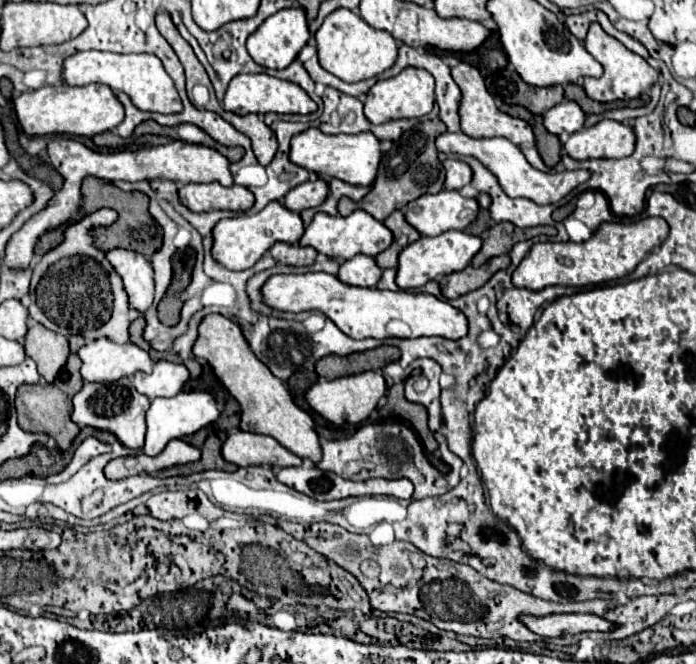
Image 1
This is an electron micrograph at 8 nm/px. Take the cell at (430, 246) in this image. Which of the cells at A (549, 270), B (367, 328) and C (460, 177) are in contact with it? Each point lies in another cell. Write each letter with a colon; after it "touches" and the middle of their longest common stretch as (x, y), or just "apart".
A: apart
B: touches (405, 289)
C: apart

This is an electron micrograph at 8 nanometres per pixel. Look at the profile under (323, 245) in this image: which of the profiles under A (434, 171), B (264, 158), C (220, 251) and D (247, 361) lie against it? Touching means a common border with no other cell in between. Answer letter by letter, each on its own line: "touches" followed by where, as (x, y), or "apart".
A: touches (364, 211)
B: apart
C: touches (301, 235)
D: apart

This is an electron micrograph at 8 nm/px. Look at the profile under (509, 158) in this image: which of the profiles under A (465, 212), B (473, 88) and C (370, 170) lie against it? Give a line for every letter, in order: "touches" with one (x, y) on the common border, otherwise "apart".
A: apart
B: touches (491, 137)
C: apart

